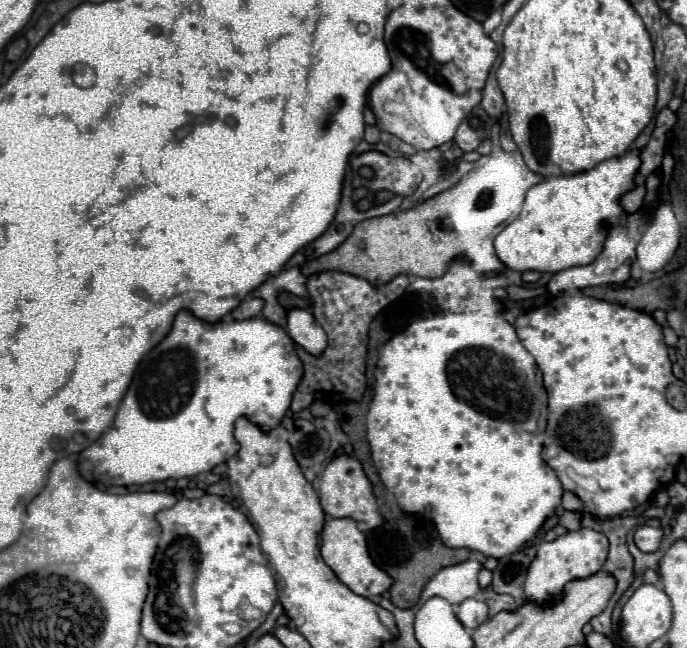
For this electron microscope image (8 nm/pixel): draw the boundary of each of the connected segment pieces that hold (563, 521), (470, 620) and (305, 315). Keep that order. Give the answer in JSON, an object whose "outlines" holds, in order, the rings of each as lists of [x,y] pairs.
{"outlines":[[[[564,512],[560,516],[560,526],[564,526],[566,530],[578,530],[580,528],[580,514],[576,514],[576,512]]],[[[468,598],[464,600],[460,606],[458,606],[458,612],[456,612],[458,620],[462,622],[464,628],[478,628],[480,624],[486,622],[488,618],[488,606],[484,600],[478,600],[478,598]]],[[[292,308],[286,318],[286,330],[290,338],[296,344],[304,346],[304,350],[308,350],[310,354],[320,354],[320,350],[324,350],[326,346],[326,334],[322,326],[312,318],[308,310]]]]}

